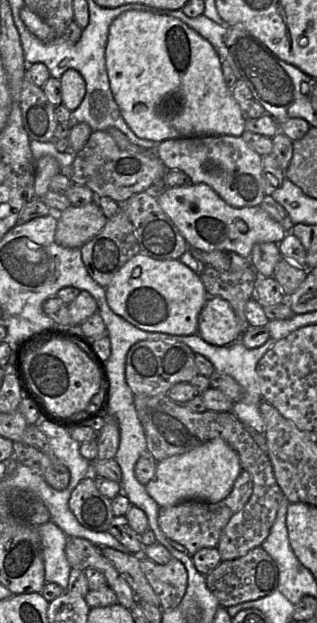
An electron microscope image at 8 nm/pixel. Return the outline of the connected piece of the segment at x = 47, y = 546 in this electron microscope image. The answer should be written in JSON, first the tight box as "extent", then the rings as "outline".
{"extent":[36,521,72,591],"outline":[[[52,521],[36,530],[43,549],[45,583],[56,583],[66,591],[72,569],[65,554],[67,535]]]}

